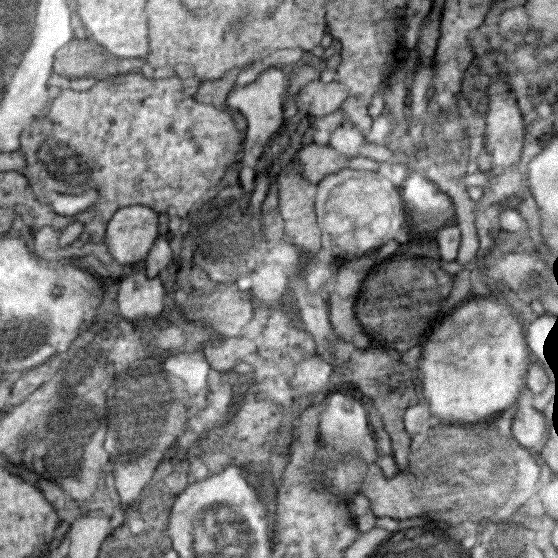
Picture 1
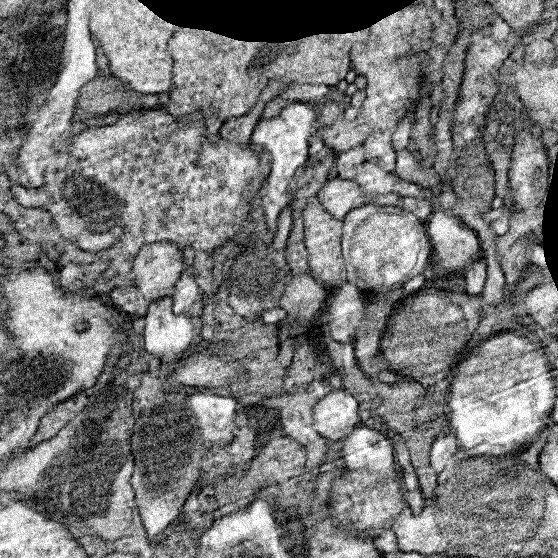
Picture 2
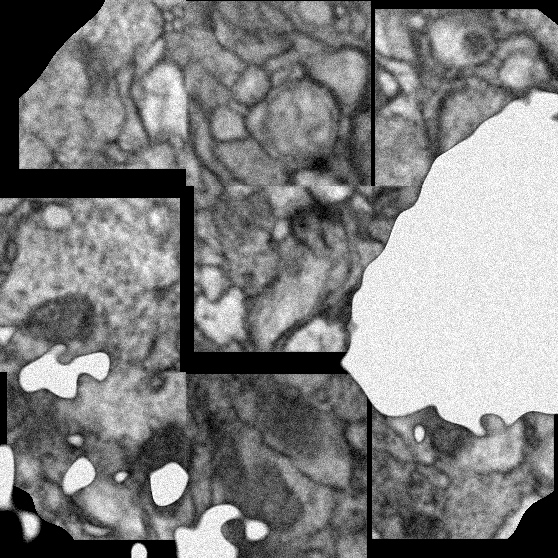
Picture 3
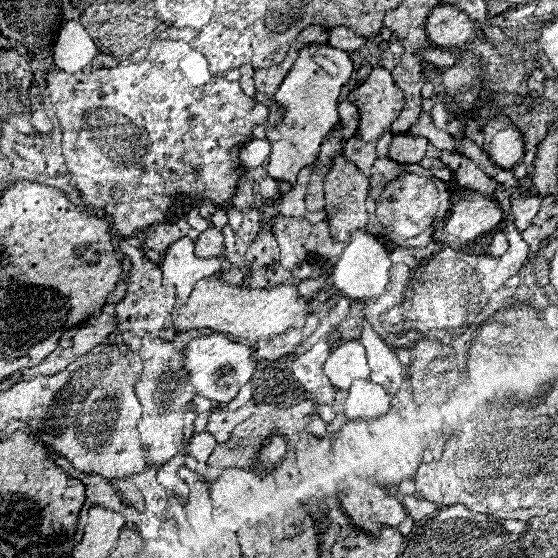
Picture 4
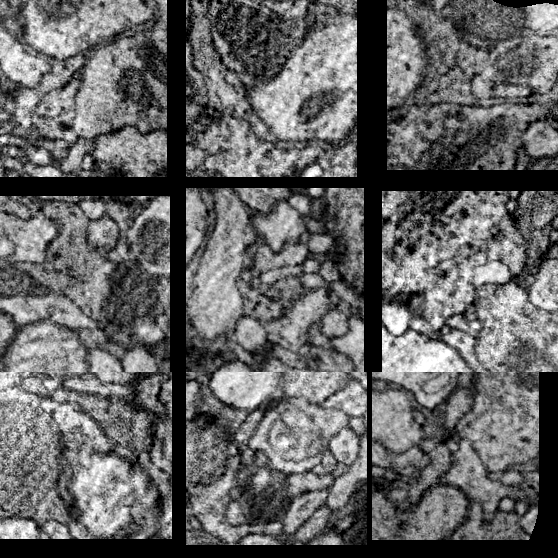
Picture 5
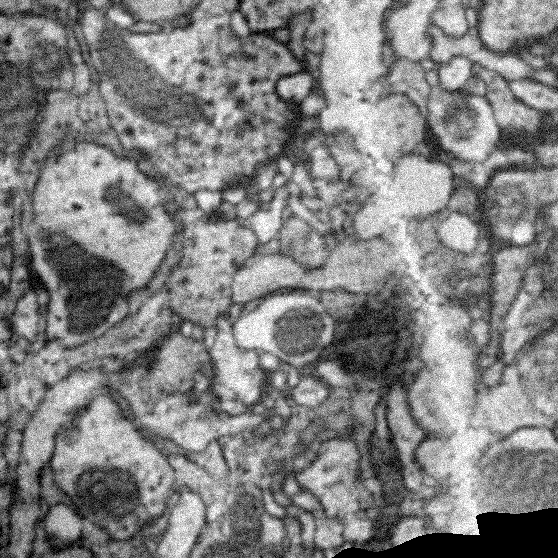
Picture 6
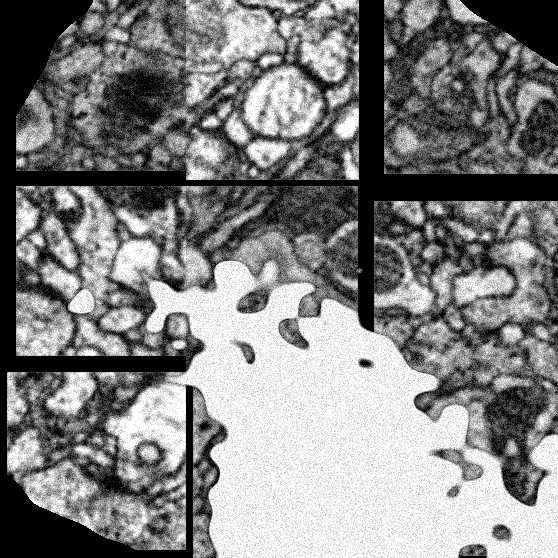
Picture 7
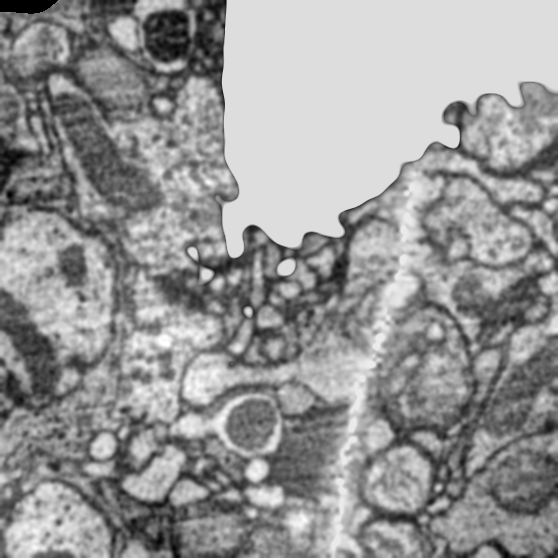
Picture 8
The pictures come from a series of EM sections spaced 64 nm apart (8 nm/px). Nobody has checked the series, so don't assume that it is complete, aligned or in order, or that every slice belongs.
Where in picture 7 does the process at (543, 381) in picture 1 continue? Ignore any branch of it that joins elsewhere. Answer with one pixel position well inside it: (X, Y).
(85, 57)

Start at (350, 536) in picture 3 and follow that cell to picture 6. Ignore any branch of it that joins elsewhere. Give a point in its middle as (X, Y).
(186, 520)

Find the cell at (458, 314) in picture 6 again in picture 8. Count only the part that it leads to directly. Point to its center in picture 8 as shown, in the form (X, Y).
(427, 438)

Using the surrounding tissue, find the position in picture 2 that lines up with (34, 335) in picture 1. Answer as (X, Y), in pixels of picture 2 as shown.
(60, 372)

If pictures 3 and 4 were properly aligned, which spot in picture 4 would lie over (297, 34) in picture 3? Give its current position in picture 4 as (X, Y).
(476, 150)

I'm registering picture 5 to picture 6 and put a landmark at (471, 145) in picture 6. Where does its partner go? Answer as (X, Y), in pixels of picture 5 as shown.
(267, 439)

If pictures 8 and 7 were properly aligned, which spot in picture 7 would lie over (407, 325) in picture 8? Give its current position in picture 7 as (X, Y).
(188, 232)

